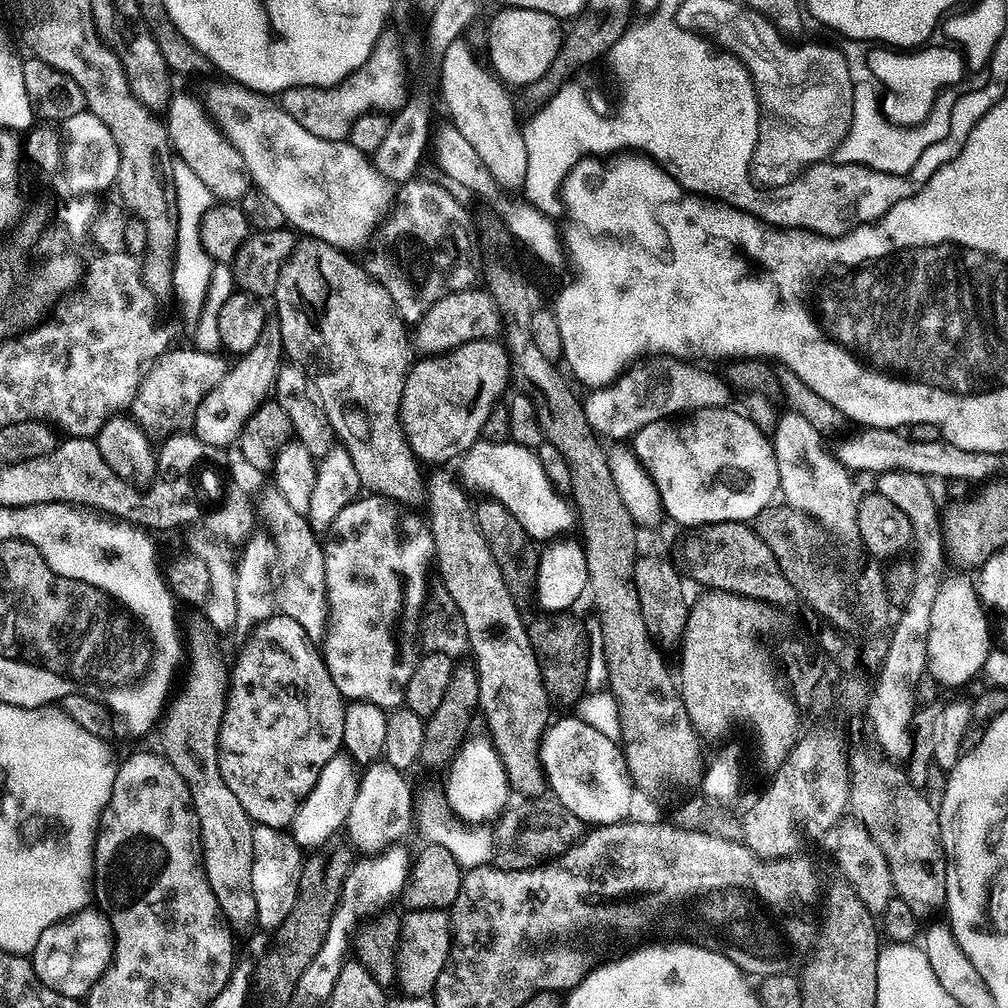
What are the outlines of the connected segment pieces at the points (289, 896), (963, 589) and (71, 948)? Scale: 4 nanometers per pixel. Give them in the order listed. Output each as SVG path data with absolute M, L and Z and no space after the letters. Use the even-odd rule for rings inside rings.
M256 824L252 830L254 862L250 870L250 882L254 886L254 902L257 903L256 923L260 928L275 930L290 914L294 898L298 894L302 848L287 831Z
M957 573L945 575L938 586L931 609L930 632L928 634L927 673L931 674L937 683L944 688L946 686L960 686L970 681L975 675L977 677L983 671L986 655L992 649L988 620L982 606L984 602L977 590L977 585L972 578L967 577L969 576L967 573Z
M89 906L84 911L75 912L73 916L67 916L54 926L42 930L42 938L38 938L38 946L34 946L30 959L32 969L38 974L41 982L50 986L50 990L80 1000L87 997L88 991L107 971L108 965L112 963L113 953L111 922L103 911Z

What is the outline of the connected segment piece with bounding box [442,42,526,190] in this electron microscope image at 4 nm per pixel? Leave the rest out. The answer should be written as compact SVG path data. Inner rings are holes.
M464 43L453 45L450 53L452 72L445 71L442 76L447 119L473 144L483 165L493 175L497 189L523 189L526 182L526 142L522 122L516 118L516 104L508 93L511 91L495 72L485 67L482 60L480 65L471 46Z

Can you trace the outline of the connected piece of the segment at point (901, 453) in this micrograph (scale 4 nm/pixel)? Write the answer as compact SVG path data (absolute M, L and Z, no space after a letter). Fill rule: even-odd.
M864 428L857 436L844 440L838 449L838 457L841 463L852 474L858 472L874 472L874 474L894 471L913 472L914 475L932 478L937 476L940 480L976 480L987 481L995 475L994 470L1000 464L995 452L971 452L962 450L958 446L948 443L941 438L934 442L918 442L909 439L907 435L891 428Z

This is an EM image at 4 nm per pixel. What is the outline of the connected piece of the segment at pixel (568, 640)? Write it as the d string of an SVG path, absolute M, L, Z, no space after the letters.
M553 612L542 616L542 619L532 621L527 625L528 637L531 646L535 650L535 656L538 658L540 673L543 676L544 685L547 688L549 697L560 704L575 705L577 701L586 692L588 684L588 665L590 650L588 644L584 641L584 628L568 612Z

